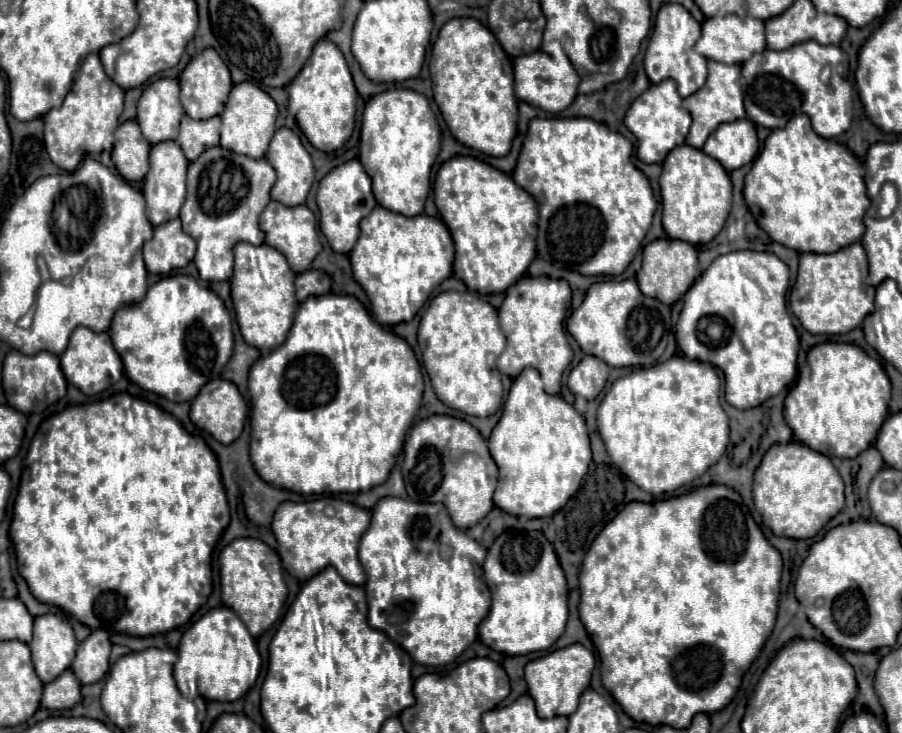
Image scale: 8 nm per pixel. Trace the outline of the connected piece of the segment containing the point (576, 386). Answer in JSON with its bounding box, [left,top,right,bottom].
[568,355,608,399]

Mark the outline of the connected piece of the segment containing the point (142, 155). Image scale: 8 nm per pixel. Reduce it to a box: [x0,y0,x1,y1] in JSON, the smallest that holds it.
[112,121,150,181]

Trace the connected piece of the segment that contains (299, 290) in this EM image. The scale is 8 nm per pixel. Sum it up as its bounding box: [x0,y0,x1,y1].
[296,269,330,303]

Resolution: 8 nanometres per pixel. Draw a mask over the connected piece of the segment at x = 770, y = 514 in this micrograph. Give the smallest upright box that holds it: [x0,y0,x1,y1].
[754,441,844,539]

